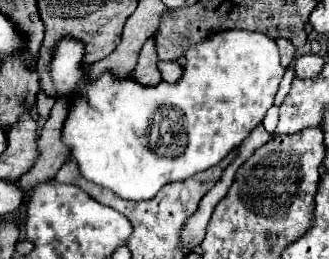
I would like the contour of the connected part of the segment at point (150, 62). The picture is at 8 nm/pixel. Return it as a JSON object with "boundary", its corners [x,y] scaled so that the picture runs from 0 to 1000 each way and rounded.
{"boundary":[[[456,143],[438,181],[432,205],[419,220],[419,251],[407,266],[407,305],[426,313],[432,328],[456,328],[456,320],[480,320],[492,313],[492,290],[480,282],[480,205],[474,205],[474,158],[468,143]]]}

